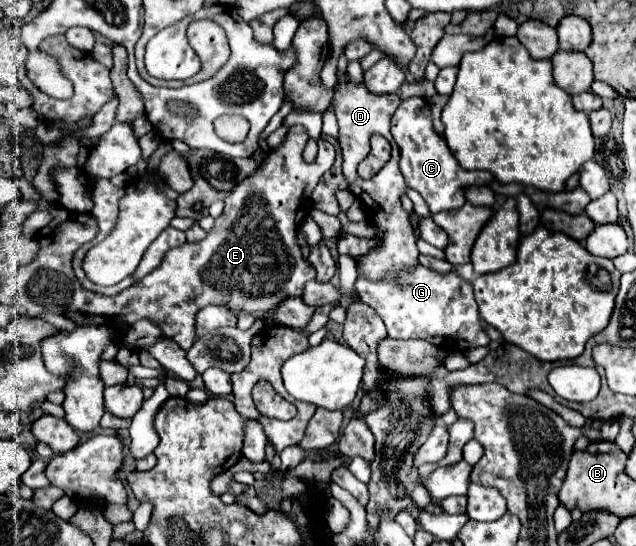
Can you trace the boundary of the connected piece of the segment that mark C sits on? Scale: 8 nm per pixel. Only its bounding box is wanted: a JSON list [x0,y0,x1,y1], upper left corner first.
[391,98,495,214]

